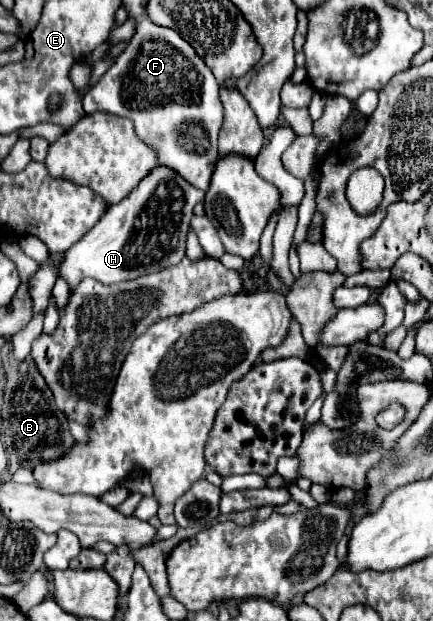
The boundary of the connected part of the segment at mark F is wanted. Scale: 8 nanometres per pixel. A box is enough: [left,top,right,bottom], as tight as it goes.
[82,17,222,191]

